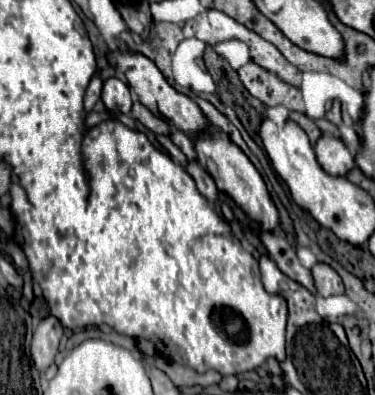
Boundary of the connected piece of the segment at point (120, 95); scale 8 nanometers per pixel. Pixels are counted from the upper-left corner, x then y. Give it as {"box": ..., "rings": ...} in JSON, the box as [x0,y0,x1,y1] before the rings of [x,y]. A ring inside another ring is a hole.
{"box":[102,78,132,114],"rings":[[[108,78],[102,88],[102,102],[104,102],[106,110],[110,110],[110,112],[128,114],[132,108],[128,84],[122,82],[120,78]]]}

